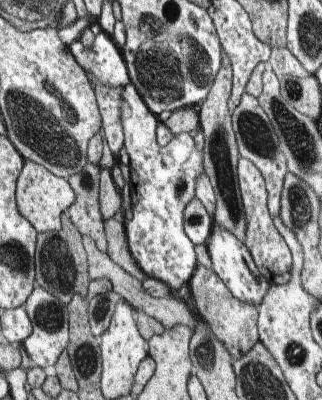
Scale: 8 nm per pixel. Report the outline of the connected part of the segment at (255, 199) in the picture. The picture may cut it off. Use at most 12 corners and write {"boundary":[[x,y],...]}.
{"boundary":[[241,156],[237,182],[259,272],[287,284],[292,254],[271,222],[261,172]]}

